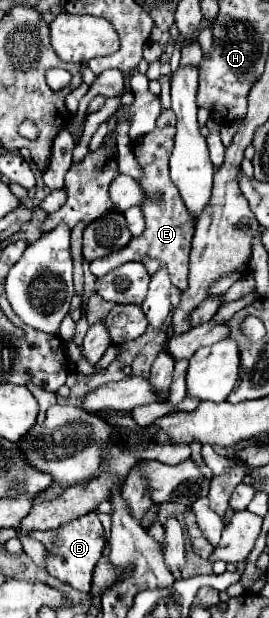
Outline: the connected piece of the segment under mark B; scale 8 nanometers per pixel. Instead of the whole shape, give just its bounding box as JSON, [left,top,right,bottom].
[30,512,106,592]

